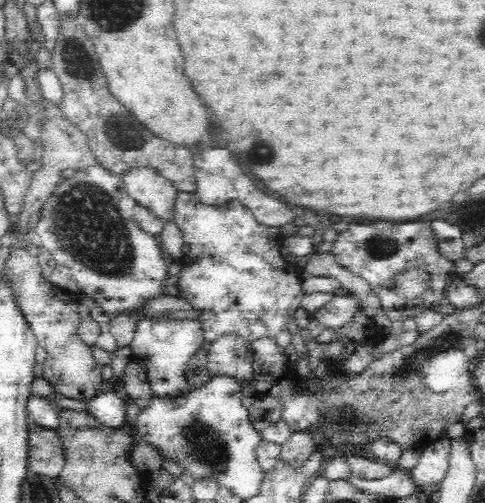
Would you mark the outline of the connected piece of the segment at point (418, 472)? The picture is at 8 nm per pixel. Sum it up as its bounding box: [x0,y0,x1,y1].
[410,436,451,485]

